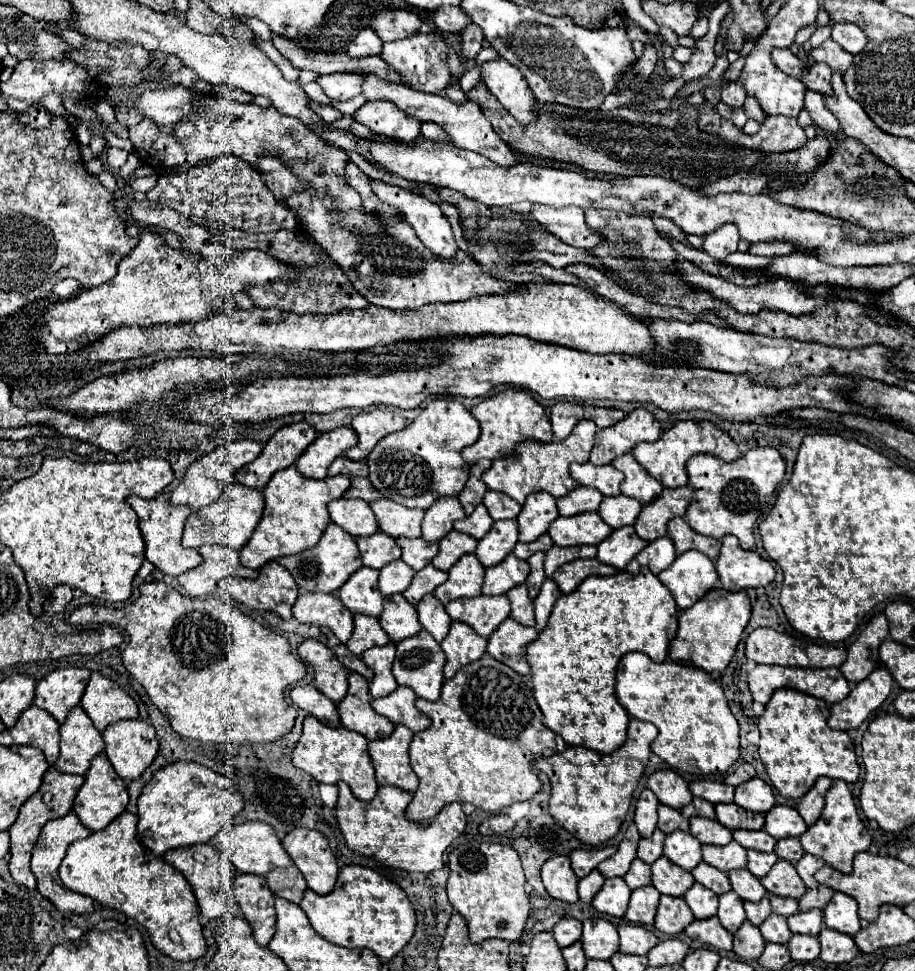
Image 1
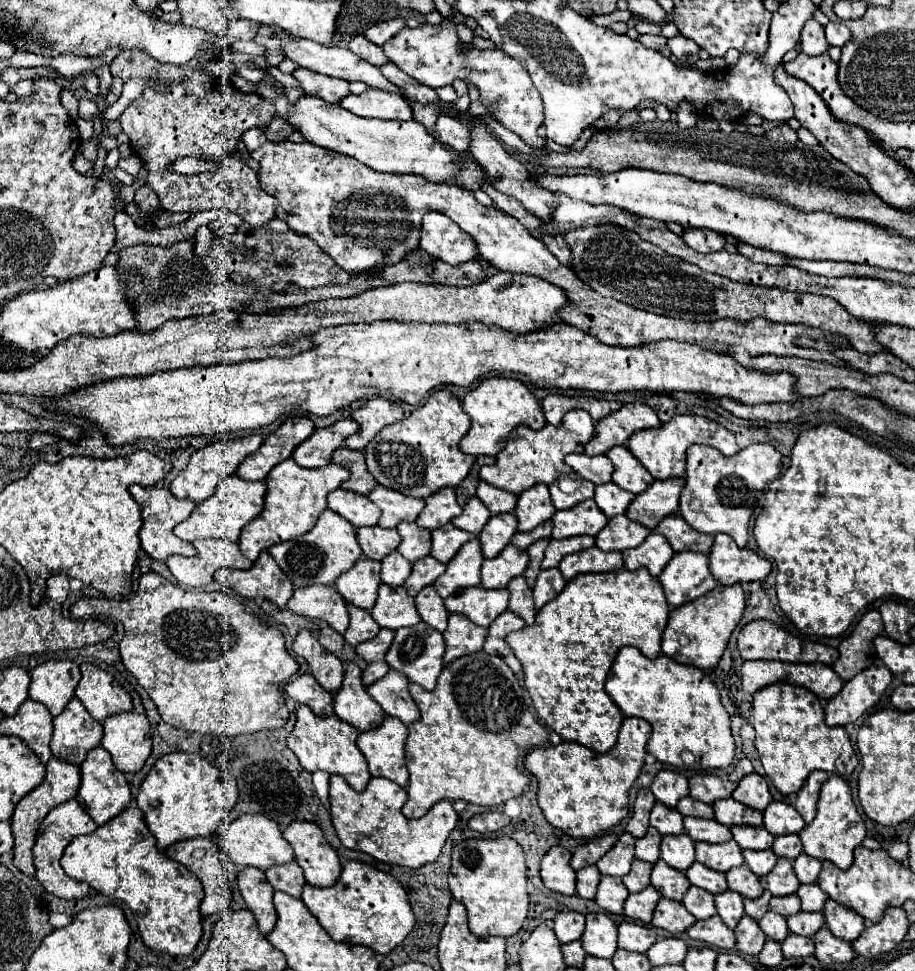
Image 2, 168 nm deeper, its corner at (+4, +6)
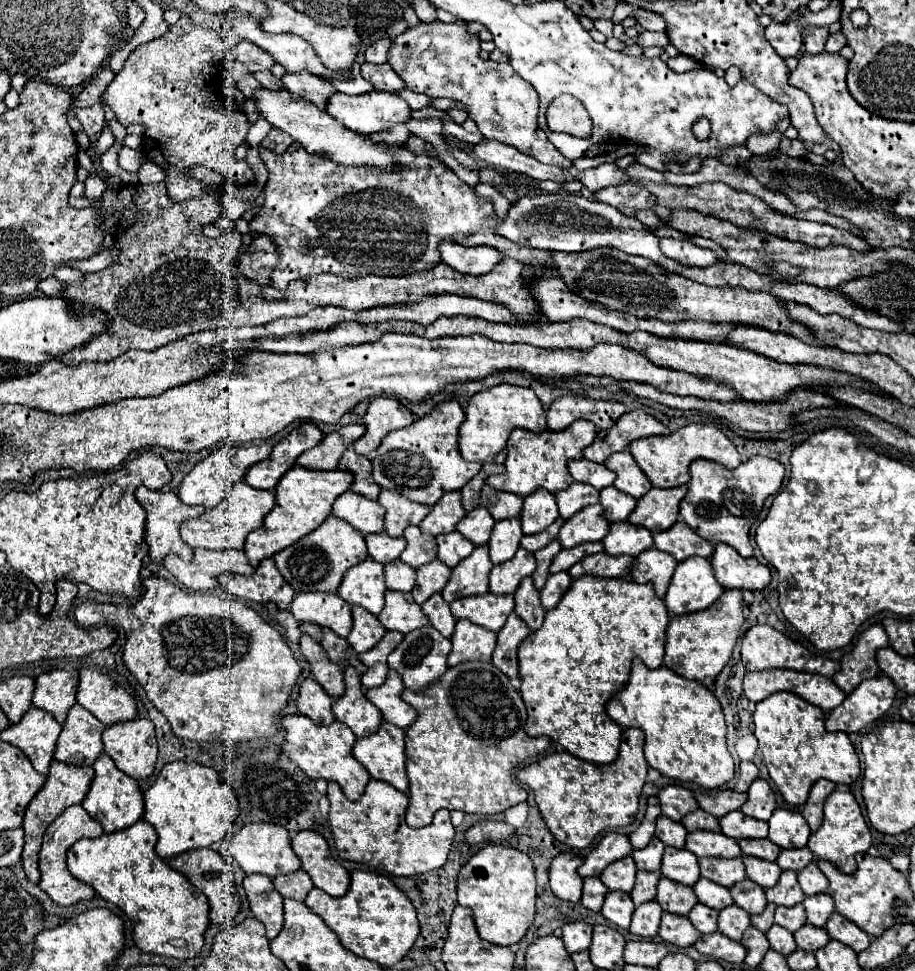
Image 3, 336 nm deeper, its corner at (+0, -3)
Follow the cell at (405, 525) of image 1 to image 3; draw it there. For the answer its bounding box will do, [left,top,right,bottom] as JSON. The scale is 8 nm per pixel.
[378,489,430,537]

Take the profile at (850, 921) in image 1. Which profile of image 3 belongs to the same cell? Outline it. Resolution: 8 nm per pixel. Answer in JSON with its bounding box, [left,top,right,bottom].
[826,913,870,953]

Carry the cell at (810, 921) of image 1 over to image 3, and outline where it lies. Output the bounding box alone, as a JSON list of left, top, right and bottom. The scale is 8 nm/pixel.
[794,923,830,951]

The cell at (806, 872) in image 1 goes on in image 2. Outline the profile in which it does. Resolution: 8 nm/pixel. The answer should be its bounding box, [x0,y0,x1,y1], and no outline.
[794,852,822,884]

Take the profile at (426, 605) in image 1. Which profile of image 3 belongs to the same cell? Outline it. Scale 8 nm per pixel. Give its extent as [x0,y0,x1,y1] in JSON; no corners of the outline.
[422,593,456,637]

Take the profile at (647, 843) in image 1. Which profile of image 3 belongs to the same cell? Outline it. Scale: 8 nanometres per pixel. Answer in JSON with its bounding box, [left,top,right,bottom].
[632,837,664,871]

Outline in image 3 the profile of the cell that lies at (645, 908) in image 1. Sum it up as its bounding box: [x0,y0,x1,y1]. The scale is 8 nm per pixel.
[630,901,662,939]

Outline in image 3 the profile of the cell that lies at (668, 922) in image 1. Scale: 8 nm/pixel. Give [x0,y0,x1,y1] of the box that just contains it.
[658,913,700,947]

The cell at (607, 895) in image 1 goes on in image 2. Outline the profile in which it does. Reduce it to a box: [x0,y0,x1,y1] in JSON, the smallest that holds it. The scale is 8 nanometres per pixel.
[594,876,630,914]

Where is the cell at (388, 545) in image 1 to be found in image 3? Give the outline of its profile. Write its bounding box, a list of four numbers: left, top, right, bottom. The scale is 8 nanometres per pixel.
[366,533,406,565]

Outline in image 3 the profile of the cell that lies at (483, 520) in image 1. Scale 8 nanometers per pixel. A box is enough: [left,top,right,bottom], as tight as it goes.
[456,505,494,545]

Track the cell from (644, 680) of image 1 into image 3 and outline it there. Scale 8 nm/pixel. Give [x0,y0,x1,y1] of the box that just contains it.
[606,659,734,789]

